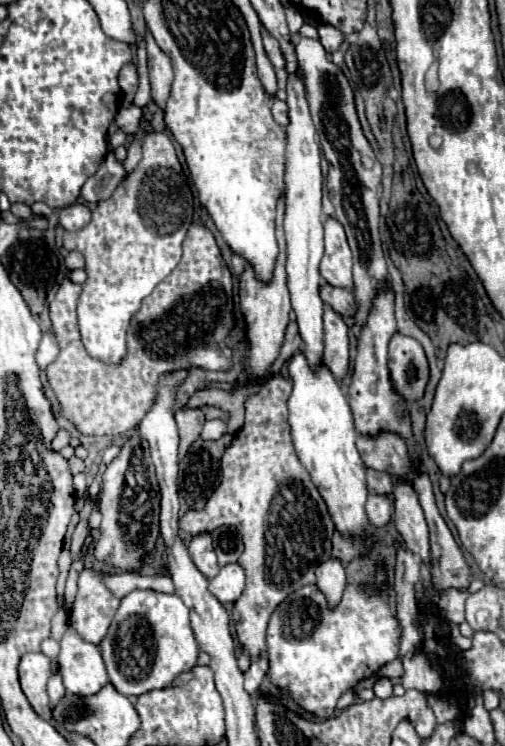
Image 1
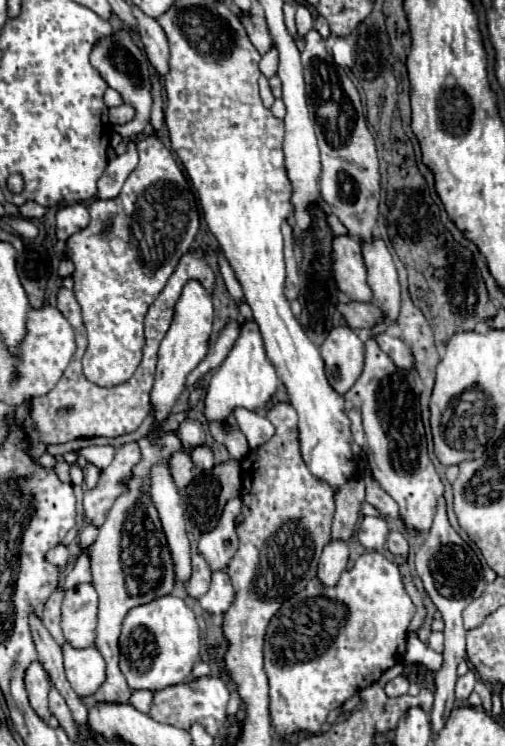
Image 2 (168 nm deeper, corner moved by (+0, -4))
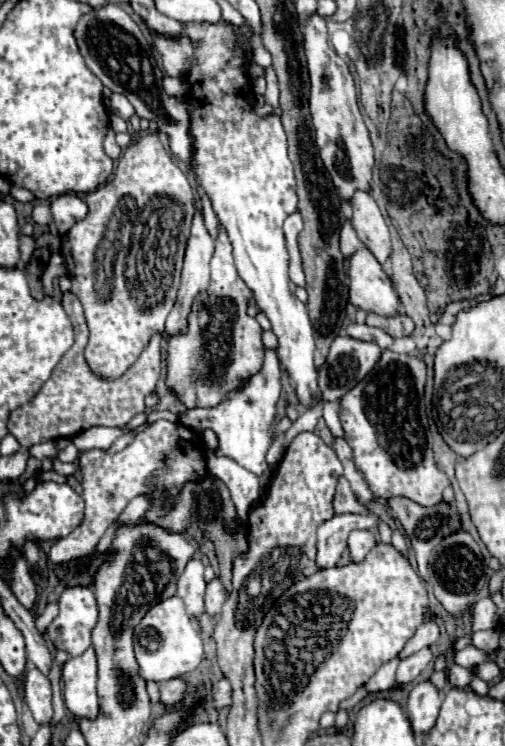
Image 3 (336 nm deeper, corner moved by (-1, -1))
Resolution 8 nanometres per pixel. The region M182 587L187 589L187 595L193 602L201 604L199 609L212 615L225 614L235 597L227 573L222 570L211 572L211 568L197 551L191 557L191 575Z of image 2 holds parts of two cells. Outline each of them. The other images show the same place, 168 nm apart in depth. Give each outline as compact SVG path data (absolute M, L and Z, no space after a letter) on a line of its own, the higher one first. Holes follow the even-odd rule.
M197 551L193 552L191 557L191 575L182 587L187 589L187 595L197 602L200 597L207 593L211 583L212 572L203 556Z
M225 571L212 572L209 589L203 597L197 600L197 605L201 604L199 609L208 611L212 615L222 615L229 609L235 590L231 585L230 578Z

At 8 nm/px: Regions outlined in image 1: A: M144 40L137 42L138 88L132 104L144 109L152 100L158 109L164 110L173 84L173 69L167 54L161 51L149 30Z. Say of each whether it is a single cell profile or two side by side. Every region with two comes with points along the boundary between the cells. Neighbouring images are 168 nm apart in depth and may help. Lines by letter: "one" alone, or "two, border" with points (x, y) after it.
A: two, border (144, 39), (147, 78), (149, 93), (152, 99)

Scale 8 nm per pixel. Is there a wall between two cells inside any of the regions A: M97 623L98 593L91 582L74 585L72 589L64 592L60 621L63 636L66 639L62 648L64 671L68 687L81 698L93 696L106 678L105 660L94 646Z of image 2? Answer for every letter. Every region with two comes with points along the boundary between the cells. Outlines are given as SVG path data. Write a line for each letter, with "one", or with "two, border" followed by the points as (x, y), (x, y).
A: two, border (66, 643), (68, 642), (75, 648), (93, 646)

